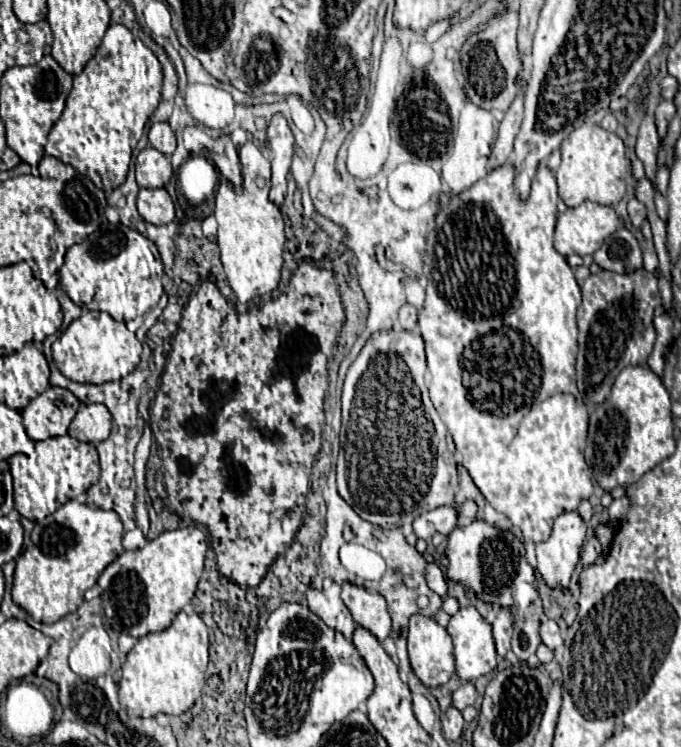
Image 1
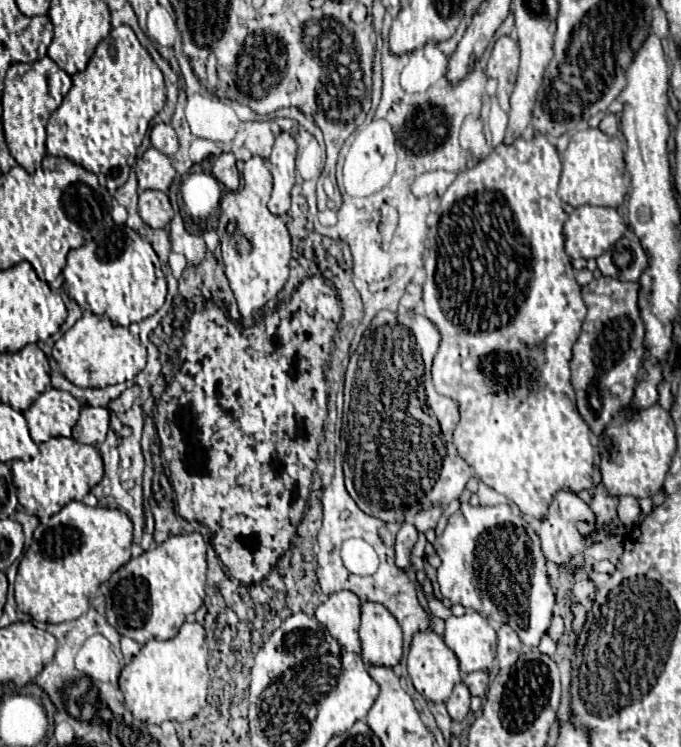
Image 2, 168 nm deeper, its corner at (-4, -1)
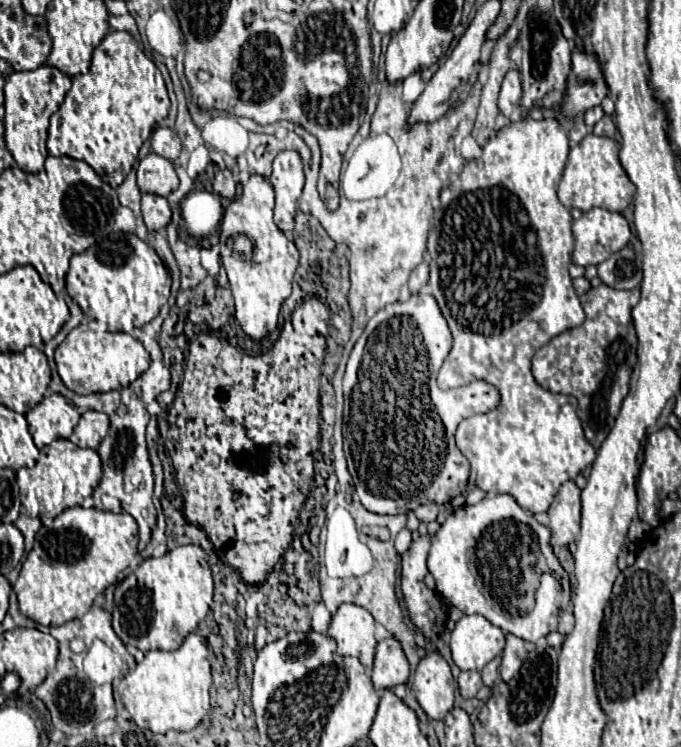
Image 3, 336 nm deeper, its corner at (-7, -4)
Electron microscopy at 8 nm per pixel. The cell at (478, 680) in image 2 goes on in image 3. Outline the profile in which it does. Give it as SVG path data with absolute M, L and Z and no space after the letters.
M495 657L491 663L487 663L487 665L483 667L481 677L483 677L483 683L485 683L487 687L493 687L495 679L499 677L499 667L501 667L501 657Z

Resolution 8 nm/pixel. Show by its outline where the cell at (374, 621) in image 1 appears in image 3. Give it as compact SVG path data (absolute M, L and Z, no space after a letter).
M389 635L377 643L373 663L373 685L375 689L393 689L409 679L409 661L403 655L401 643Z

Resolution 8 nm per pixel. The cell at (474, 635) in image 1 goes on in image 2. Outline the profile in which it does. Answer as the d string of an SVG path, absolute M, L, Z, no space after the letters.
M474 610L446 620L444 642L456 654L462 674L490 668L496 656L496 630Z

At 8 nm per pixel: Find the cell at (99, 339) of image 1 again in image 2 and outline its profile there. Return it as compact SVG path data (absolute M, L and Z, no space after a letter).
M84 312L84 316L54 344L52 350L54 360L58 362L60 372L80 388L104 388L110 384L120 384L132 380L146 366L146 348L140 344L138 336L132 336L124 326L112 326L112 322L104 316L96 316L92 312Z

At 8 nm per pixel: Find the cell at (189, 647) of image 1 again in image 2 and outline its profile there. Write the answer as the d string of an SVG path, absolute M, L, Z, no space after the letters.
M184 622L178 636L172 640L150 640L120 674L120 690L124 694L126 708L136 720L148 724L162 724L166 720L186 722L194 718L207 705L210 676L206 664L206 630L198 622Z

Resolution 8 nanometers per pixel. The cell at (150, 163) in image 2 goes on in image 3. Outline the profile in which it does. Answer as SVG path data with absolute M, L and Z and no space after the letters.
M149 153L139 161L137 185L141 193L155 193L167 197L179 187L173 163L157 153Z

